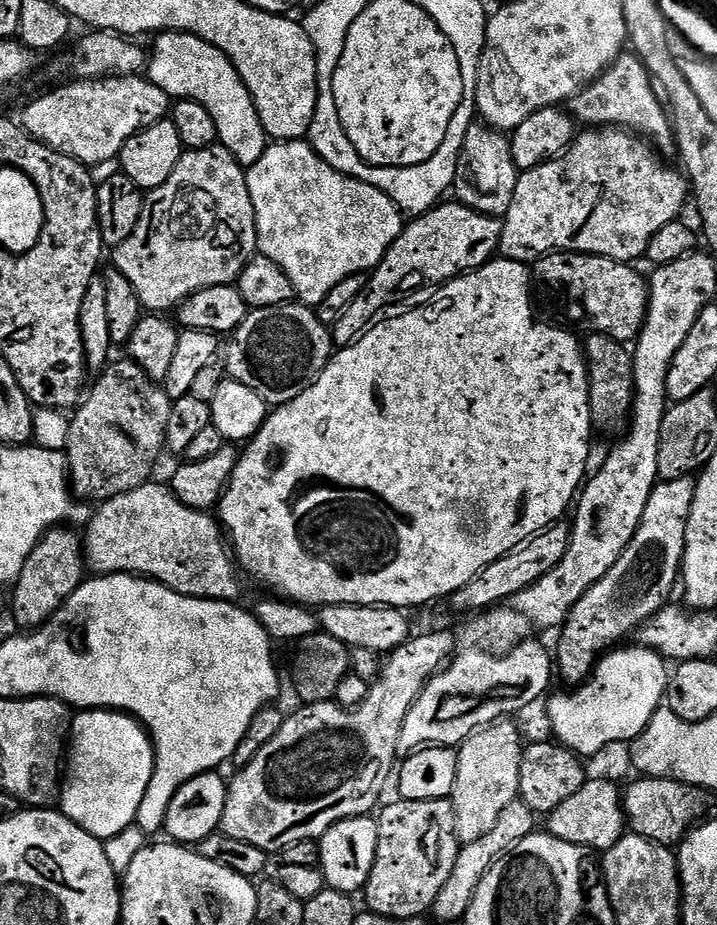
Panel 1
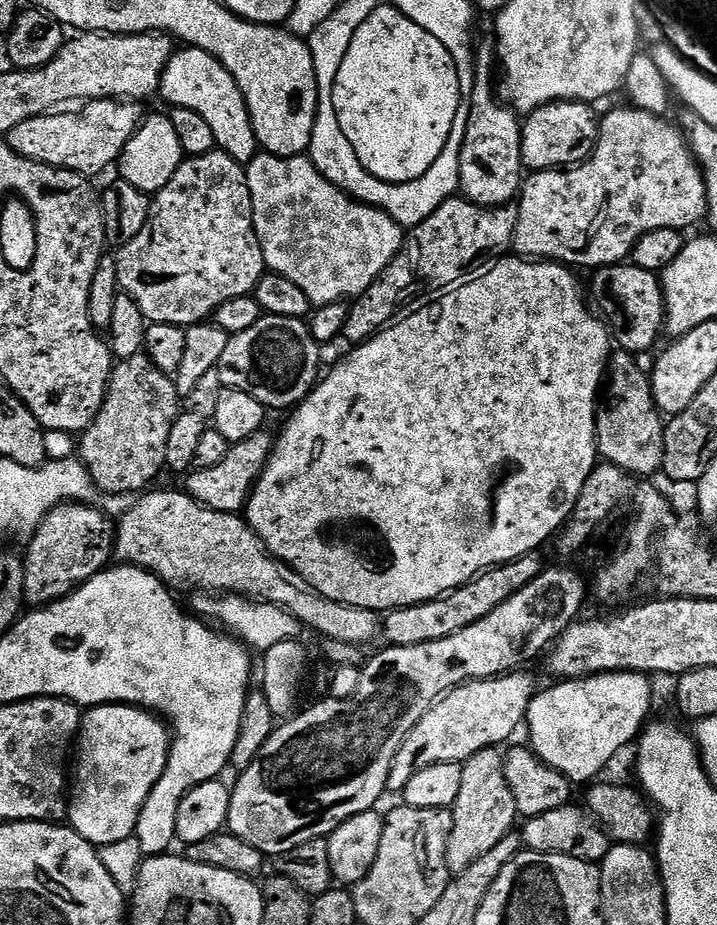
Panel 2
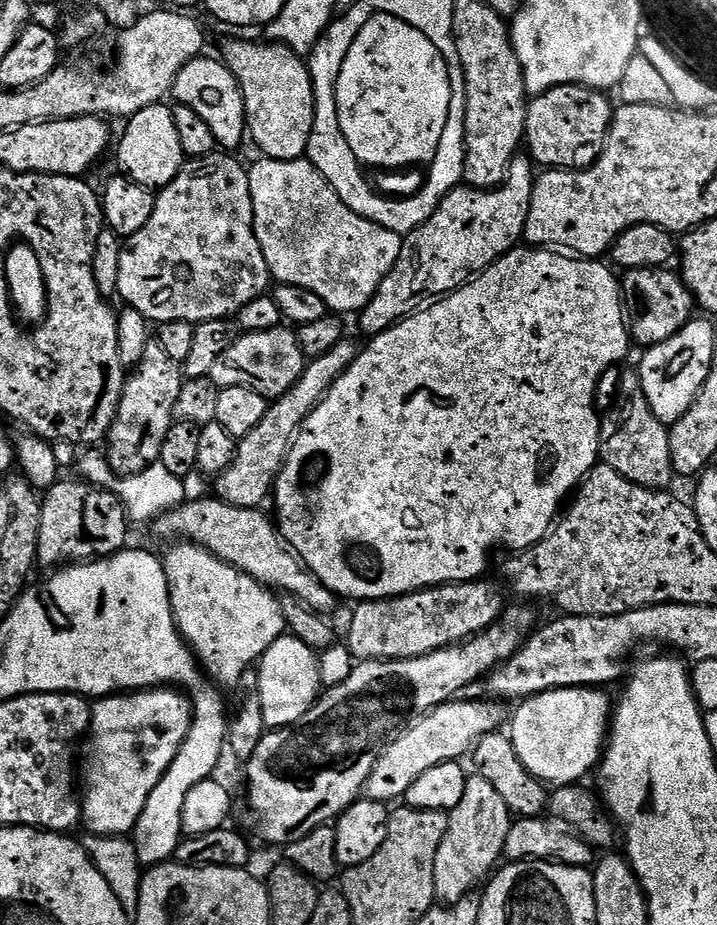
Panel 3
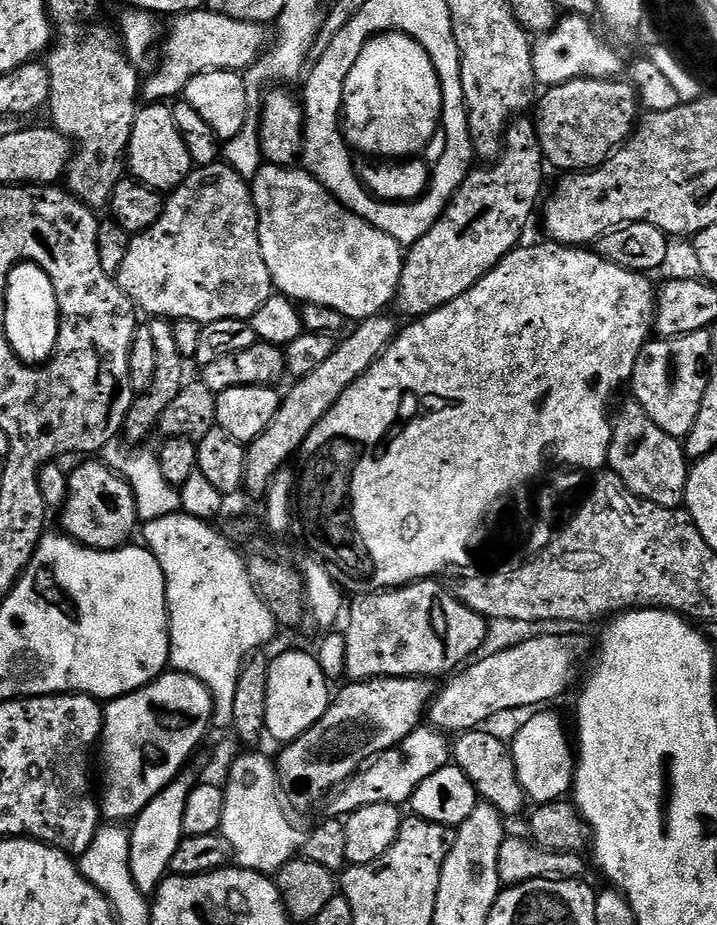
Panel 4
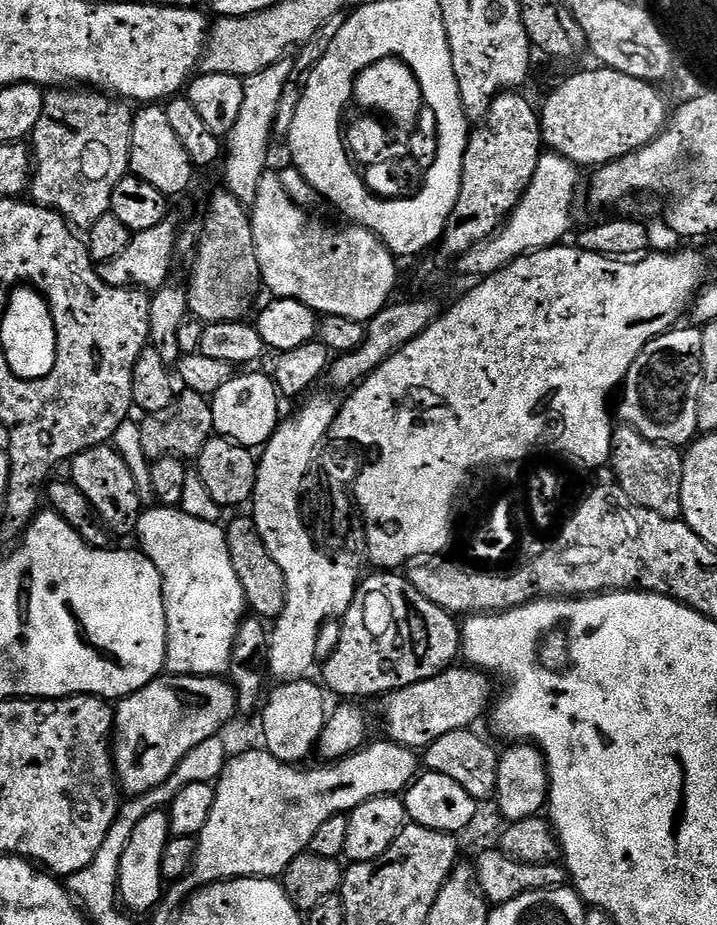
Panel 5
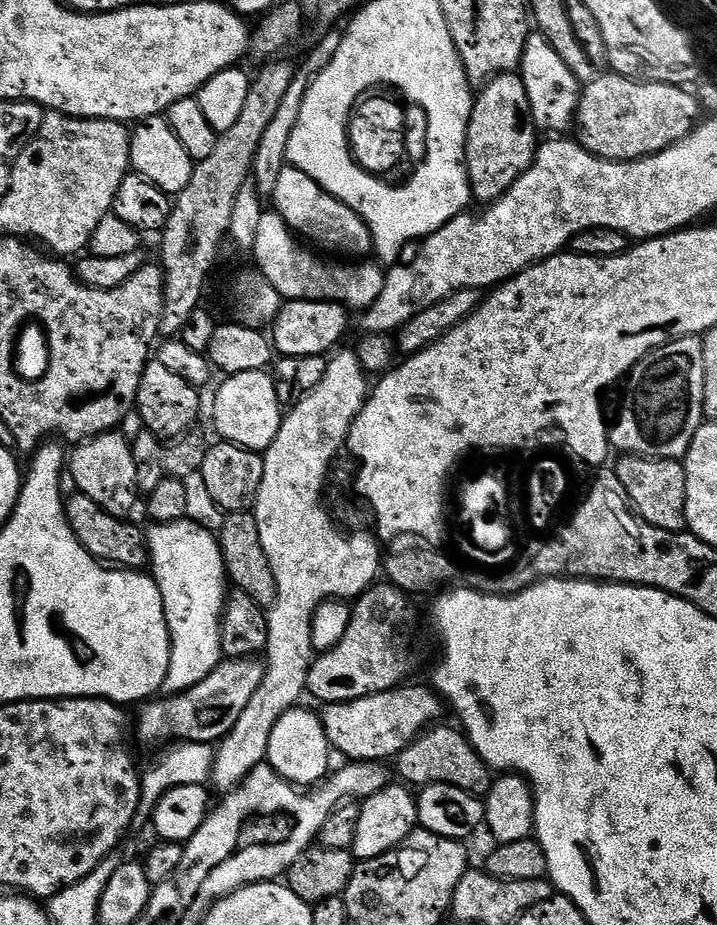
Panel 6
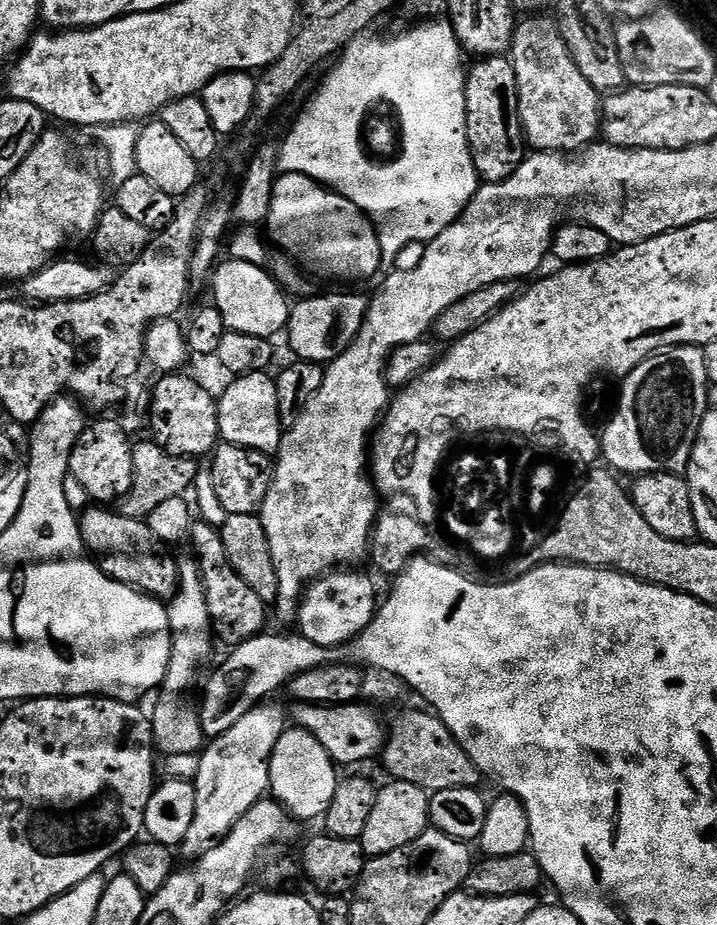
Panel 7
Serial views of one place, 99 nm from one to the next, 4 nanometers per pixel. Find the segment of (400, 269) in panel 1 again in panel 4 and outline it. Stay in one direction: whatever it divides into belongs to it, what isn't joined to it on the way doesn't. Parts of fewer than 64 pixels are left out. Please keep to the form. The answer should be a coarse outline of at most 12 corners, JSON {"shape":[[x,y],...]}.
{"shape":[[508,125],[407,249],[394,308],[454,302],[521,243],[546,161]]}

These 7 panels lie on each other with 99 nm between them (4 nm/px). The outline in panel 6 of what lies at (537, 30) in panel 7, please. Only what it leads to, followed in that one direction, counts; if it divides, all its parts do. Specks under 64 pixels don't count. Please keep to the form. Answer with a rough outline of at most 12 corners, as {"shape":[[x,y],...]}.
{"shape":[[529,35],[518,74],[532,123],[573,127],[582,82],[545,36]]}

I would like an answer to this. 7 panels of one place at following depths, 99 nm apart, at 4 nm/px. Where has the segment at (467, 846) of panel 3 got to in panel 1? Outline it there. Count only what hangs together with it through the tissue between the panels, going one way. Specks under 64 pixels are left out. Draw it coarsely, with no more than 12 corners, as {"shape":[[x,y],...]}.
{"shape":[[511,719],[458,745],[450,799],[461,845],[520,795],[525,745]]}

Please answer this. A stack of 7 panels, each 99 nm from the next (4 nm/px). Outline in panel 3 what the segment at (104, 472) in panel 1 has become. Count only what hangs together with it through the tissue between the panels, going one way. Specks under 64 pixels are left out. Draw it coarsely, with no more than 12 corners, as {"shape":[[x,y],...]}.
{"shape":[[159,339],[125,379],[107,462],[159,461],[185,383]]}

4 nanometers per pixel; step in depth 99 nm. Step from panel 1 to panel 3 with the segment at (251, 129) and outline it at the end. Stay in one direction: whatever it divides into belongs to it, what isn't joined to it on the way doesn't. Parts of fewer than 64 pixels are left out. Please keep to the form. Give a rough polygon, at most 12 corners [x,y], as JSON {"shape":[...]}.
{"shape":[[197,58],[171,95],[214,130],[217,145],[246,140],[244,99],[227,64]]}

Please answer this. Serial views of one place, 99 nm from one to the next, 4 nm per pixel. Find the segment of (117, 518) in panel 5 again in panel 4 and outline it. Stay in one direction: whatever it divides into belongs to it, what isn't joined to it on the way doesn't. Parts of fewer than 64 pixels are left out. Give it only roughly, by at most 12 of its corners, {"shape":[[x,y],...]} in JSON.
{"shape":[[99,459],[68,475],[63,531],[123,548],[140,515],[134,490]]}

